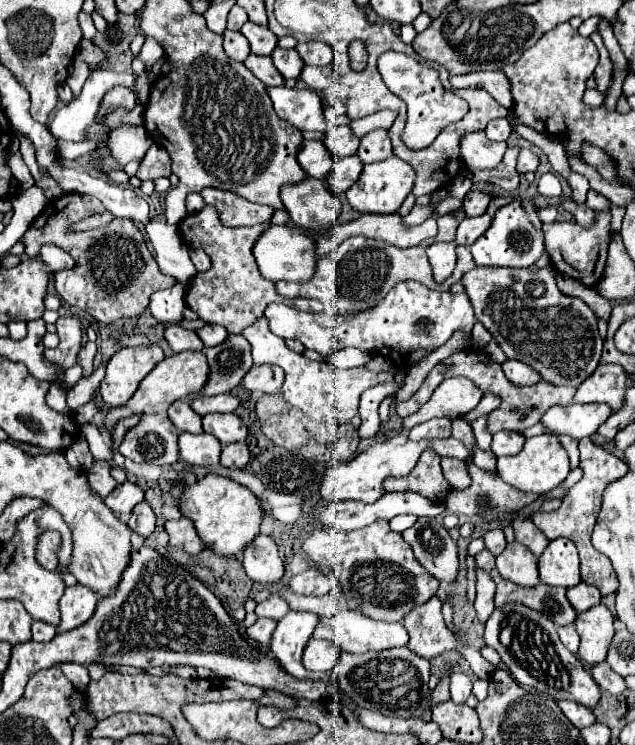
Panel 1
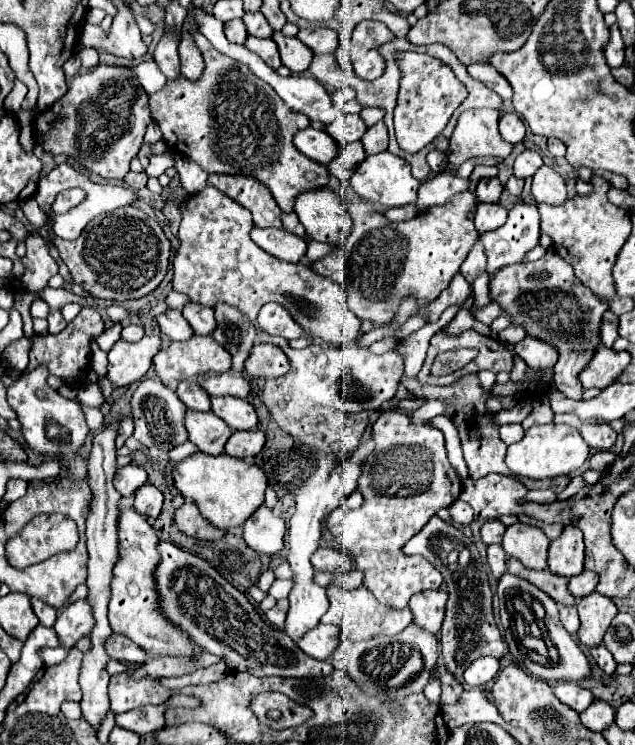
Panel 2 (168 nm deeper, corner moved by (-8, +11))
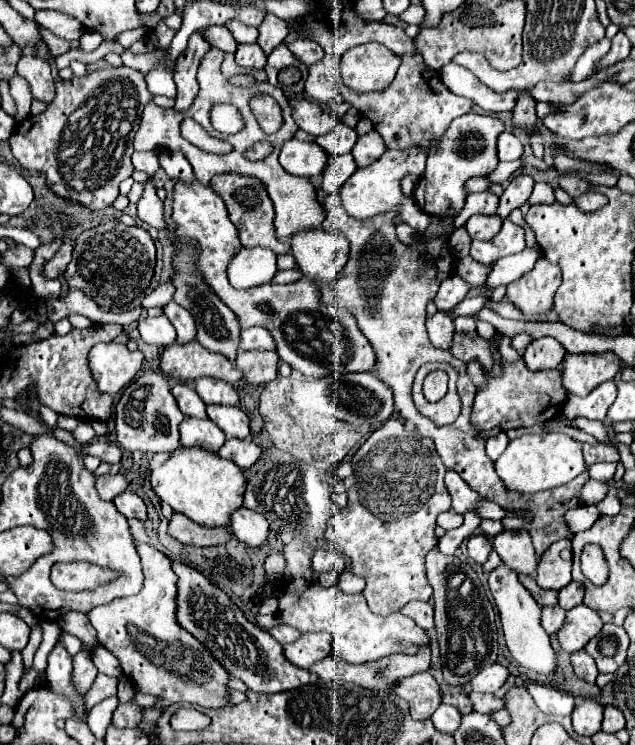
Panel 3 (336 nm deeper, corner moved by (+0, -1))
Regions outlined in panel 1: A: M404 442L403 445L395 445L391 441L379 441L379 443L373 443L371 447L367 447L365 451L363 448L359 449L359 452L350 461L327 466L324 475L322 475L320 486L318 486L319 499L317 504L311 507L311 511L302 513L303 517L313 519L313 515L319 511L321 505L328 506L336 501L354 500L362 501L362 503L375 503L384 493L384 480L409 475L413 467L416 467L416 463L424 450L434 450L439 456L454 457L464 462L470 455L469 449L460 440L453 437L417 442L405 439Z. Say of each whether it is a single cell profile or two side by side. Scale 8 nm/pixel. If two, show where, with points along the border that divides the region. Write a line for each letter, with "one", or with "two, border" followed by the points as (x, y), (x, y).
A: one

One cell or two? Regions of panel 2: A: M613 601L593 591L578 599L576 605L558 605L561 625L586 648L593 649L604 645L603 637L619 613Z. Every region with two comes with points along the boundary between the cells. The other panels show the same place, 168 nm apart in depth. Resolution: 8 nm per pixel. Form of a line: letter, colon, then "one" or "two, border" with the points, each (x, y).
A: two, border (576, 605), (579, 627), (575, 637)

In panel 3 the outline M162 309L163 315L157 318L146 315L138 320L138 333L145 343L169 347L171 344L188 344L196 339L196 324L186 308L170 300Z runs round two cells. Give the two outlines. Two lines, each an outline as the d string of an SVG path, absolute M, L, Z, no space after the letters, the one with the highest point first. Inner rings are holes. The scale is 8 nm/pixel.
M170 300L162 309L163 315L167 316L169 322L175 327L176 344L184 345L196 339L196 324L193 315L186 308L182 308L180 304Z
M161 315L157 318L141 317L137 325L140 338L151 345L157 345L158 347L169 347L171 344L176 344L176 330L173 324L169 322L167 316Z

